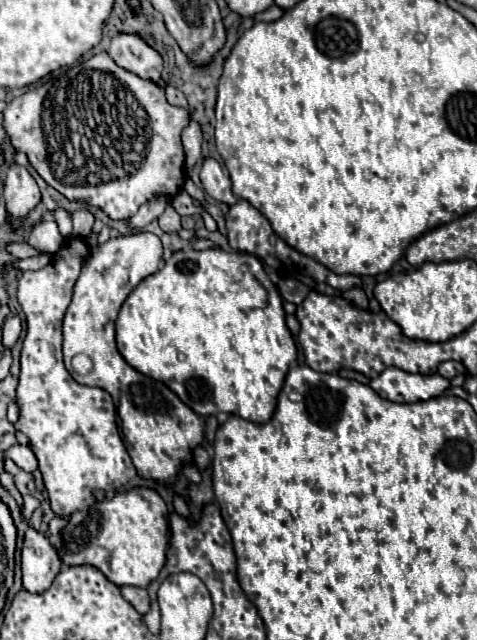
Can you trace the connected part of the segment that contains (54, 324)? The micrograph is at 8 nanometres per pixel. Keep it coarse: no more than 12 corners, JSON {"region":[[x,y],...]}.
{"region":[[88,248],[22,272],[16,430],[56,516],[136,476],[108,392],[62,362]]}

